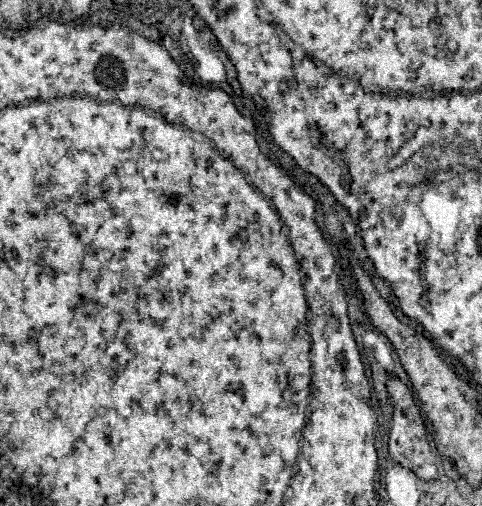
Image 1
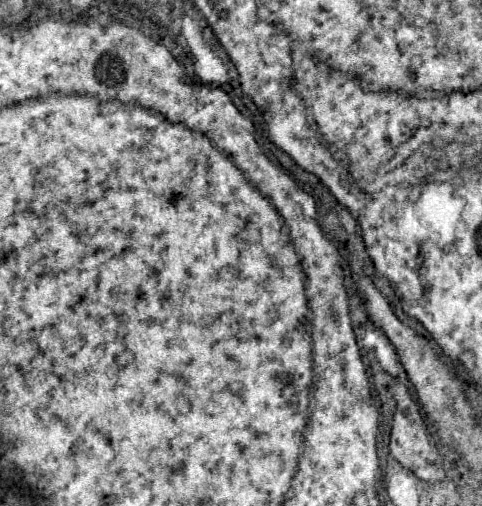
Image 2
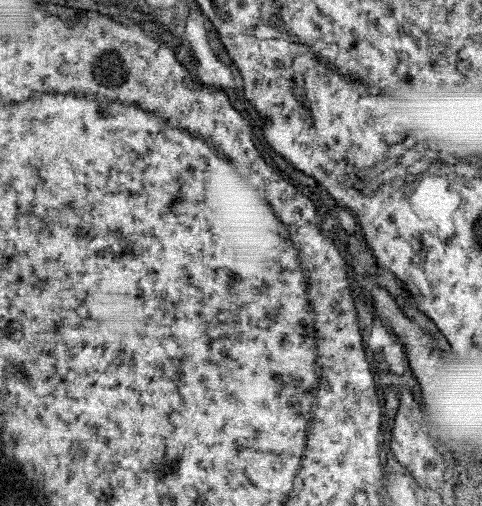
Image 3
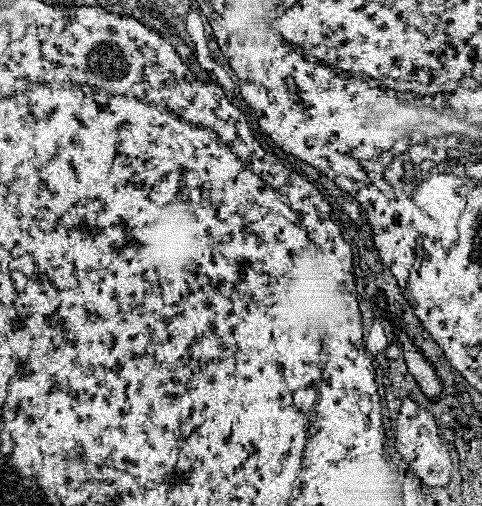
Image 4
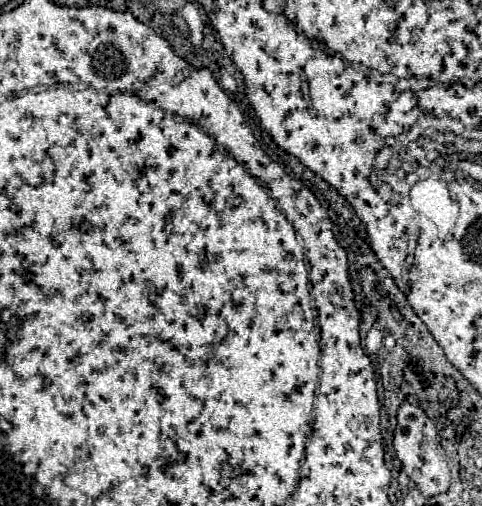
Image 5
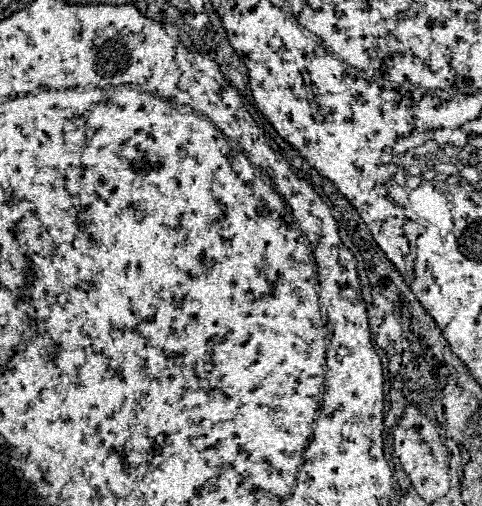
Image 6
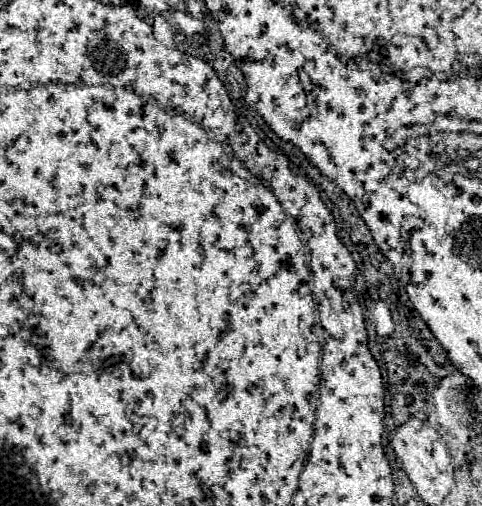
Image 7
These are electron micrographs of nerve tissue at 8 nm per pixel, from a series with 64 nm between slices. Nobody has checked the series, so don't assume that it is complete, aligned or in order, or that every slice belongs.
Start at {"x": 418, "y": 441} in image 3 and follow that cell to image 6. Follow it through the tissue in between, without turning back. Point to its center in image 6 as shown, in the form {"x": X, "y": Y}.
{"x": 417, "y": 444}

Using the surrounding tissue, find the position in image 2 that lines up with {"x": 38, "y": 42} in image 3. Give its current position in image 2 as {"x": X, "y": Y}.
{"x": 42, "y": 41}

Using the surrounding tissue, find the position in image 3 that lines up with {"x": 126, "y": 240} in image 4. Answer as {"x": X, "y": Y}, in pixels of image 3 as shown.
{"x": 121, "y": 246}

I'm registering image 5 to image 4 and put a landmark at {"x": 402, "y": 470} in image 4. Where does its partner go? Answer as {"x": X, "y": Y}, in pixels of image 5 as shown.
{"x": 400, "y": 474}

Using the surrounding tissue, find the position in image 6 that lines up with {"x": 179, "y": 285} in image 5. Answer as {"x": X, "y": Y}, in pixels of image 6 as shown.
{"x": 178, "y": 291}

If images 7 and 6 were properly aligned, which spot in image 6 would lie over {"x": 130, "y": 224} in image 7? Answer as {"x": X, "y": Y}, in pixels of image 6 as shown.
{"x": 132, "y": 224}

